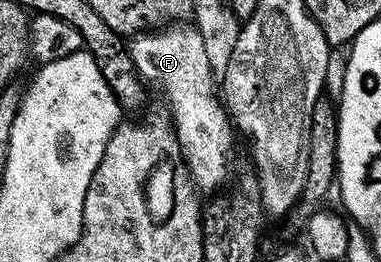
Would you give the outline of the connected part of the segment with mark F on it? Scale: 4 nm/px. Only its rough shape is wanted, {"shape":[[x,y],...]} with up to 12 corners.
{"shape":[[143,31],[127,50],[169,101],[178,152],[202,192],[235,136],[200,32]]}

